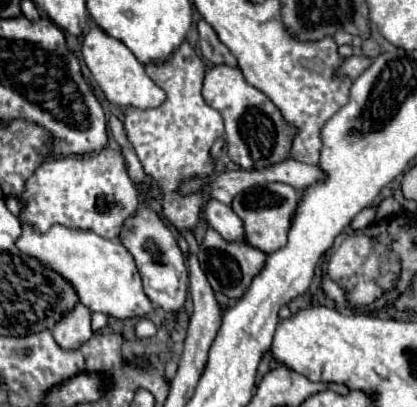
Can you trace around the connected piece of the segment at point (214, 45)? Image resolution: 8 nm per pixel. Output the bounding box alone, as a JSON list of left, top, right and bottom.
[197,20,237,68]

